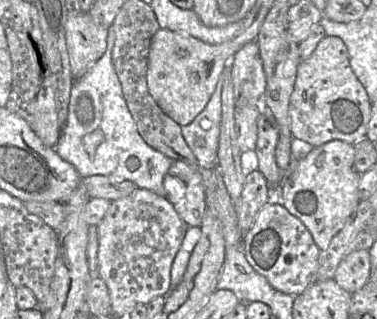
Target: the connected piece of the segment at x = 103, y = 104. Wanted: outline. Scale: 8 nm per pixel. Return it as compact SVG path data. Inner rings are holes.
M111 25L105 53L86 74L73 82L67 119L55 150L63 160L74 166L81 178L105 175L116 180L128 180L138 188L166 197L163 179L173 159L150 147L140 136L112 62L114 42L115 32Z

